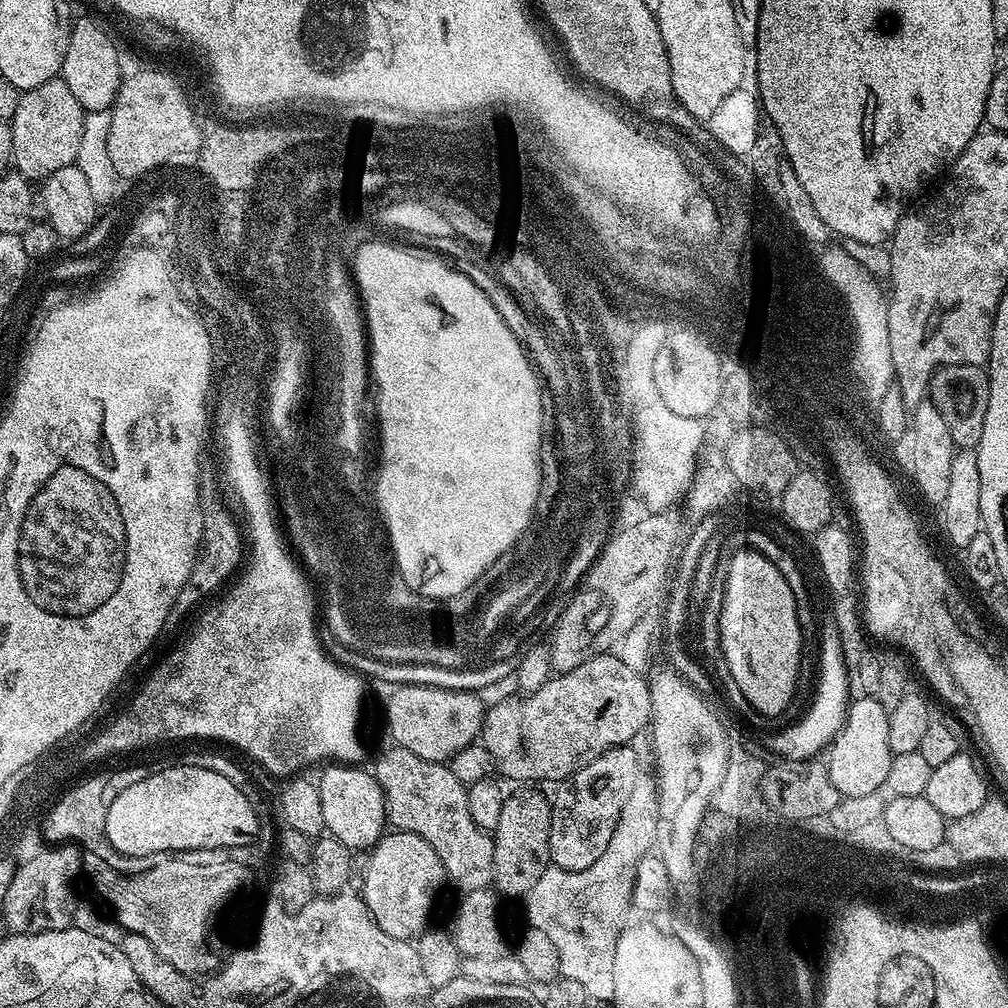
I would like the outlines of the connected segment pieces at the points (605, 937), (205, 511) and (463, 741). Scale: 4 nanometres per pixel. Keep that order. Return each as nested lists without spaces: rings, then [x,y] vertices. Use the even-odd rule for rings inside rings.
[[[642,774],[634,782],[634,790],[630,790],[627,807],[622,809],[623,818],[618,818],[618,826],[614,830],[614,838],[602,850],[602,858],[594,862],[594,866],[586,866],[586,870],[571,872],[555,866],[548,867],[538,878],[534,890],[530,890],[523,901],[524,912],[528,915],[527,923],[533,928],[543,930],[558,949],[560,976],[570,982],[579,982],[582,990],[593,1001],[611,1001],[614,994],[614,950],[620,937],[629,923],[628,915],[634,912],[632,905],[632,887],[635,885],[635,870],[638,862],[649,853],[648,836],[653,833],[655,801],[653,788],[646,774]]]
[[[206,470],[200,476],[200,513],[204,519],[202,547],[196,557],[196,565],[192,568],[189,578],[191,587],[197,588],[197,591],[183,592],[180,595],[174,609],[177,617],[186,615],[196,603],[203,601],[215,588],[221,587],[220,589],[223,589],[225,587],[224,579],[228,575],[231,577],[241,567],[242,557],[246,552],[246,540],[242,535],[242,528],[237,523],[237,518],[233,516],[225,504],[219,479]],[[240,555],[242,555],[241,560]]]
[[[406,684],[391,689],[392,697],[388,700],[388,732],[399,747],[418,754],[423,760],[447,762],[452,755],[481,735],[484,727],[486,704],[479,700],[475,691],[456,691],[454,689],[432,688],[426,685]]]

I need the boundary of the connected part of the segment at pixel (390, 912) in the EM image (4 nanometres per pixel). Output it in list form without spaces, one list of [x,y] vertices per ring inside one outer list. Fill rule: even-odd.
[[[392,830],[372,845],[367,856],[362,895],[370,914],[378,926],[394,938],[411,941],[420,936],[429,927],[432,903],[440,892],[440,883],[446,880],[442,862],[438,854],[434,854],[434,846],[413,832]]]

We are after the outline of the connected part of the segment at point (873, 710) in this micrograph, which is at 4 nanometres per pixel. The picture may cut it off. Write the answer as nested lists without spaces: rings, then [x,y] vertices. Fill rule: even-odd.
[[[853,699],[843,728],[827,749],[826,767],[830,782],[840,791],[841,797],[870,796],[884,788],[886,774],[890,774],[892,751],[890,750],[890,726],[888,713],[884,712],[877,699]]]

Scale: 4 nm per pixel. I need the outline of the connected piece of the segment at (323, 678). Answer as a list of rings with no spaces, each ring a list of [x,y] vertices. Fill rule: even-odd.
[[[263,491],[259,498],[248,499],[247,505],[248,517],[252,519],[253,535],[250,538],[250,555],[247,557],[246,567],[235,577],[236,585],[232,589],[229,587],[217,604],[210,605],[201,614],[196,629],[188,636],[188,641],[181,648],[171,649],[167,664],[152,676],[151,683],[147,687],[139,685],[136,712],[132,712],[132,724],[128,724],[128,732],[132,732],[132,740],[140,740],[140,736],[171,736],[174,742],[181,742],[187,736],[209,736],[212,740],[225,740],[226,743],[237,744],[242,751],[249,752],[260,763],[259,767],[273,778],[291,778],[308,770],[304,768],[318,763],[319,760],[355,765],[360,762],[368,748],[367,742],[364,741],[364,732],[360,729],[360,723],[364,720],[365,681],[355,671],[333,661],[324,651],[319,634],[316,633],[317,617],[312,617],[312,596],[308,593],[307,582],[304,581],[305,573],[294,556],[284,556],[284,548],[280,548],[280,536],[276,536],[276,528],[272,528],[272,516],[268,516],[268,491]]]

